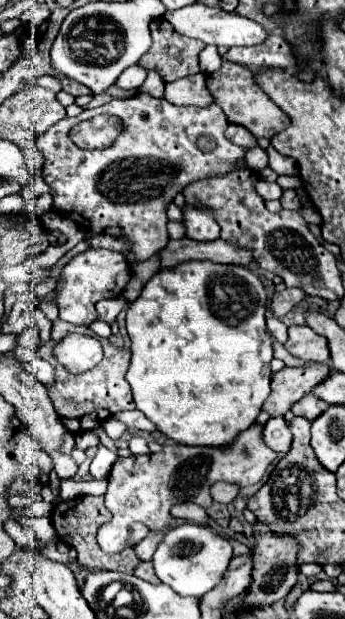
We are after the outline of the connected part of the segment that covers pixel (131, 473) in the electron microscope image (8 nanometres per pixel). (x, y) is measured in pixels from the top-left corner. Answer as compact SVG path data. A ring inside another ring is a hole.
M255 422L249 430L239 434L233 446L229 448L203 448L203 446L165 446L159 454L145 454L145 456L129 456L117 458L113 470L109 474L109 490L105 494L105 504L111 510L113 518L101 532L97 532L97 542L105 552L121 552L127 546L129 526L133 522L143 522L151 532L145 540L135 546L135 554L139 560L147 562L165 534L167 524L173 524L173 516L169 514L171 506L181 502L193 502L203 508L211 506L209 488L215 482L229 482L237 486L253 486L257 484L269 464L277 458L263 442L263 424Z

